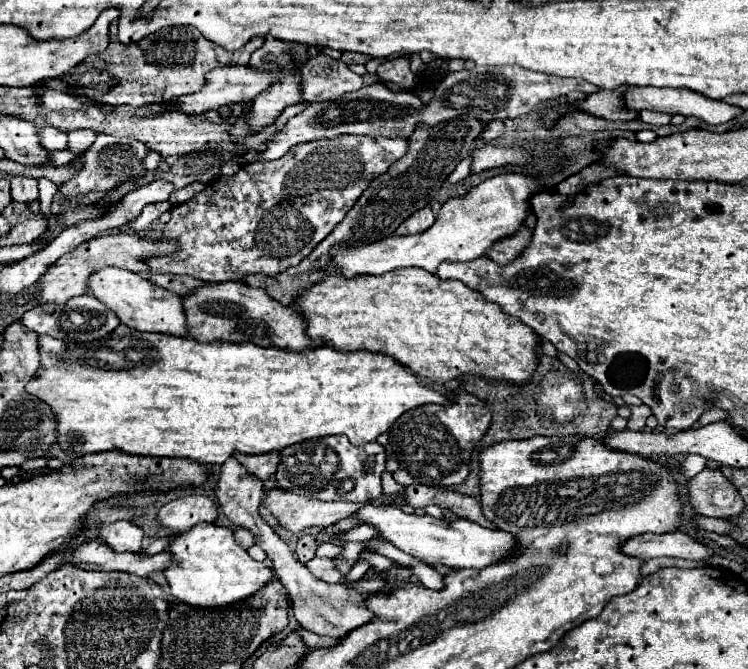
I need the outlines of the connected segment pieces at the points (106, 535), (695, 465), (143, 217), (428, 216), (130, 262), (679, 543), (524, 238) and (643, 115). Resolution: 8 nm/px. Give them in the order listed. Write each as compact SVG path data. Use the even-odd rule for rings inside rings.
M111 522L111 524L99 524L99 538L107 542L113 550L119 552L139 552L143 548L143 530L135 526L133 522Z
M691 454L691 456L687 456L687 460L681 464L681 470L683 470L683 474L685 474L687 478L693 478L695 474L699 474L699 472L705 468L705 462L707 462L707 460L703 460L701 456Z
M159 202L159 204L149 204L143 208L143 212L139 214L139 218L131 220L127 226L133 230L133 232L143 232L143 230L149 230L149 226L163 214L171 208L169 202Z
M425 206L425 208L421 208L419 212L415 212L411 218L407 218L407 220L405 220L397 230L395 230L395 234L397 234L397 236L421 234L421 232L429 230L429 228L433 226L433 222L435 222L435 216L433 216L431 208Z
M121 232L121 234L107 234L107 236L97 236L93 240L83 242L77 246L71 254L61 256L55 264L47 268L47 272L39 280L37 288L37 304L45 306L51 304L55 310L63 308L65 302L73 296L81 296L87 290L87 274L93 274L95 270L101 270L103 266L117 266L133 272L147 272L147 258L155 254L171 254L175 252L177 246L175 242L161 242L161 240L145 240L133 232Z
M683 532L671 534L641 534L631 538L631 542L623 544L623 552L639 556L643 560L657 558L657 556L673 556L673 558L687 558L687 560L711 560L715 552L697 542L695 538Z
M523 224L521 230L519 230L519 234L513 234L511 238L505 238L503 242L497 242L487 252L487 256L491 256L497 264L505 266L507 262L513 262L529 244L531 244L531 230Z
M641 110L641 112L639 112L639 118L641 118L643 122L647 122L647 124L657 124L657 126L661 126L661 124L669 124L669 120L671 120L669 114L653 112L653 110Z

